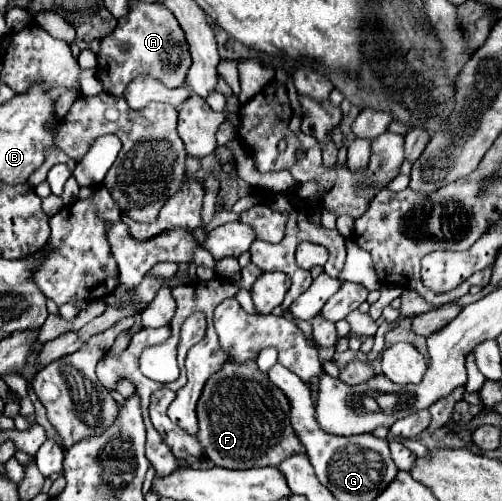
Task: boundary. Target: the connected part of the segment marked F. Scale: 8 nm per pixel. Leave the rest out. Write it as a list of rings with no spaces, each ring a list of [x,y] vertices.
[[[255,361],[241,365],[225,363],[223,369],[205,383],[201,401],[197,401],[197,419],[197,439],[205,449],[205,457],[225,469],[275,467],[291,453],[305,451],[291,429],[285,395],[267,379],[267,373],[257,369]]]

